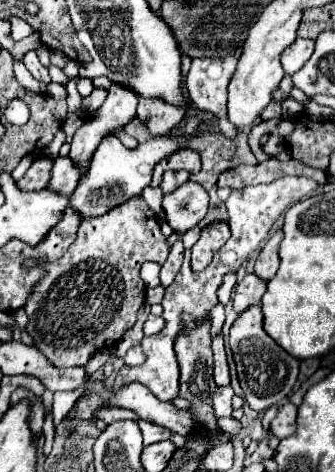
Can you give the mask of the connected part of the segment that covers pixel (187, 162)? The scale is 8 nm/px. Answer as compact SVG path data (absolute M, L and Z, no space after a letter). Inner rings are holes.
M180 151L174 153L172 157L168 157L168 161L158 161L158 165L154 167L154 179L152 179L152 187L160 185L162 181L162 173L166 169L186 169L188 173L198 173L200 171L200 155L196 151Z

